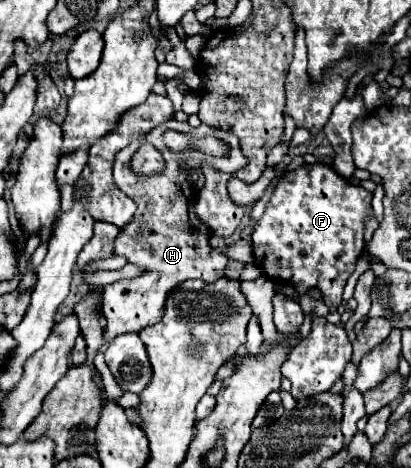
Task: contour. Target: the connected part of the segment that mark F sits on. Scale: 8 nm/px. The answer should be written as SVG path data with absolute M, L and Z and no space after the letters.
M324 163L300 165L296 171L286 173L272 191L272 197L266 205L262 219L258 221L252 233L254 247L254 265L272 281L282 281L296 289L296 295L290 297L298 301L300 295L306 295L310 289L318 289L322 301L328 307L338 307L342 303L342 289L346 279L352 275L358 257L366 249L364 243L364 219L372 215L372 193L360 185L352 185L348 179L340 177L334 169Z

